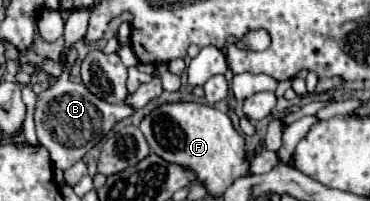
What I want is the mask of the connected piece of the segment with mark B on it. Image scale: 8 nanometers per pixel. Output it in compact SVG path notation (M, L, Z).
M59 77L49 89L37 95L35 131L39 143L49 151L53 165L59 169L67 169L77 163L91 147L95 147L117 121L131 115L135 115L135 109L131 105L111 105L103 99L97 99L83 83Z

